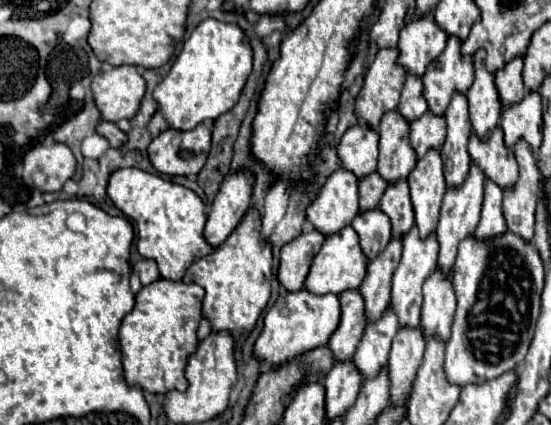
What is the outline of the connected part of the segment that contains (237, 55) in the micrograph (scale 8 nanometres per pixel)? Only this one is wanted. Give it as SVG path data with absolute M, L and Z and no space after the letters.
M207 18L185 40L181 54L163 82L155 88L153 96L159 102L159 110L169 120L171 128L193 130L197 124L209 118L217 120L217 116L229 112L237 104L251 70L253 48L243 28Z

